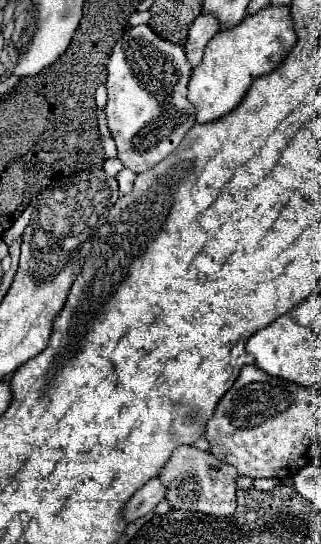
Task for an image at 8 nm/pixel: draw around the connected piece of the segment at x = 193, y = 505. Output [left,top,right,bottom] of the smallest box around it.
[160,446,238,516]

